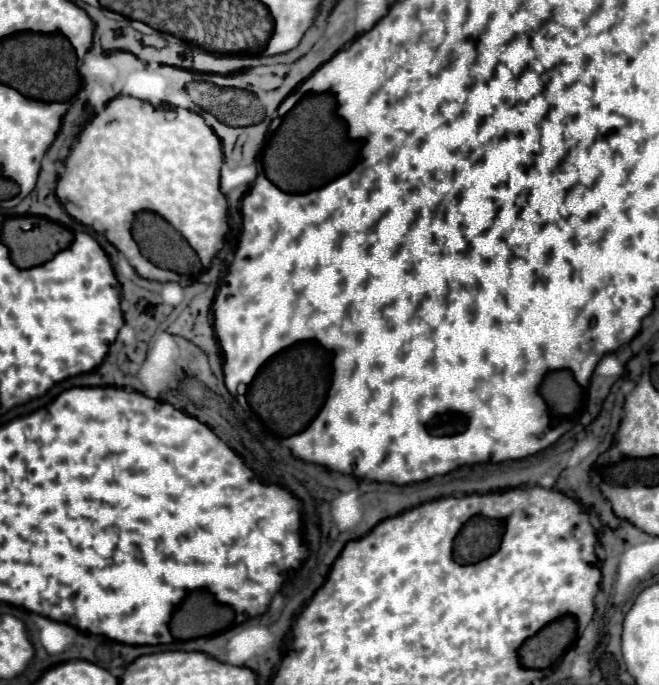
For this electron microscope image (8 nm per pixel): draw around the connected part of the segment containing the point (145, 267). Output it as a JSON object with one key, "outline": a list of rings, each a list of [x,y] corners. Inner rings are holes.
{"outline":[[[117,96],[81,130],[65,166],[67,172],[57,182],[57,196],[67,214],[105,234],[129,258],[139,276],[181,284],[181,280],[165,276],[165,270],[195,278],[201,274],[201,264],[209,268],[221,250],[229,232],[227,198],[219,190],[223,150],[219,136],[197,112]],[[143,210],[157,212],[165,220],[161,216],[141,216],[141,228],[133,228],[133,240],[131,226],[135,214]],[[149,260],[165,270],[151,266]]]}

